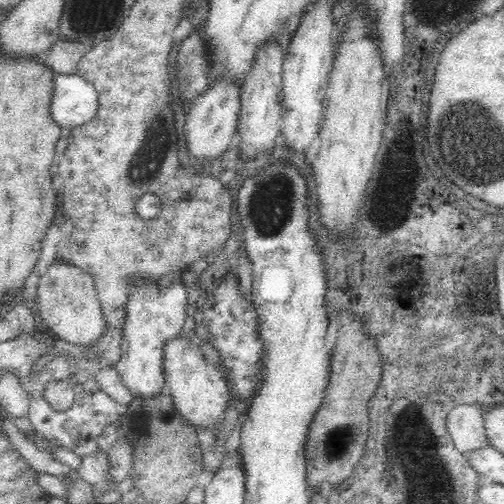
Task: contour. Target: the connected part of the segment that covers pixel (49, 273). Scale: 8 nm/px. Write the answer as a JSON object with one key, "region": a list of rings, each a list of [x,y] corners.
{"region":[[[52,262],[39,279],[34,310],[41,327],[78,351],[96,344],[106,332],[106,320],[92,275],[63,262]]]}

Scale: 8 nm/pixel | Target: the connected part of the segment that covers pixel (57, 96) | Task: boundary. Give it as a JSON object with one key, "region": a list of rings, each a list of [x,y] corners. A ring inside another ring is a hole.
{"region":[[[56,74],[51,115],[62,128],[88,124],[98,114],[100,101],[94,85],[74,74]]]}

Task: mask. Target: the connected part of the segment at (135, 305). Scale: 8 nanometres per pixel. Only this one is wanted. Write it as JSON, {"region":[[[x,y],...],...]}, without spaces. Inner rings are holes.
{"region":[[[137,281],[135,286],[137,290],[126,304],[128,316],[122,330],[122,353],[115,367],[121,381],[135,398],[152,400],[167,390],[163,363],[164,346],[170,340],[186,334],[183,328],[190,313],[187,309],[188,293],[183,283],[174,283],[162,290],[157,283],[152,287],[142,287]]]}

